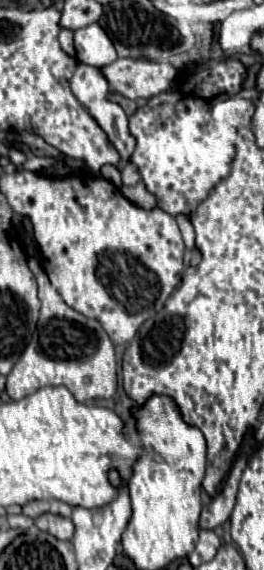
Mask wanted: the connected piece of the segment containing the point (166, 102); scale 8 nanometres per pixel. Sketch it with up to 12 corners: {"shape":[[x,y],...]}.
{"shape":[[239,59],[203,61],[129,117],[131,163],[159,209],[189,217],[231,173]]}

